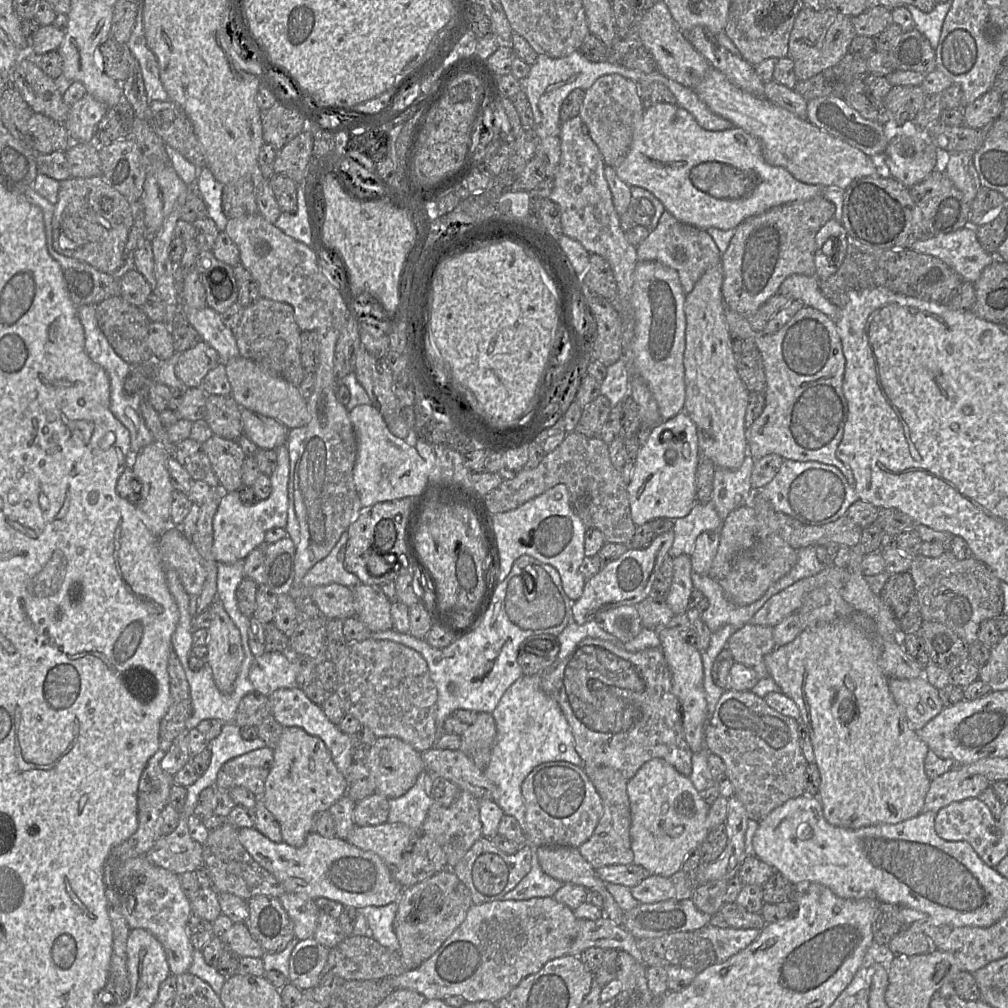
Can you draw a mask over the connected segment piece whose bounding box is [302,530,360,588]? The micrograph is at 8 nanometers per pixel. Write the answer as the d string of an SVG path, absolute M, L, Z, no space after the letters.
M345 530L330 553L305 574L302 579L304 587L313 588L336 583L353 588L360 584L359 578L344 567L348 538L348 532Z

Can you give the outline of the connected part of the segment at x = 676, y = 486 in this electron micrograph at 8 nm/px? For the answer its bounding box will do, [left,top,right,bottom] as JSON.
[627,412,700,526]

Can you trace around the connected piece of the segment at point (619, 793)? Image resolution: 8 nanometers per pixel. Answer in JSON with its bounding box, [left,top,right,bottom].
[577,764,633,869]

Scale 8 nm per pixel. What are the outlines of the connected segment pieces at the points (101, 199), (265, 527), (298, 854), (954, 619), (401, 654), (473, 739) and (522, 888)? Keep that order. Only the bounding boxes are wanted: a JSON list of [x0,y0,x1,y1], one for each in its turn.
[[52,175,136,274],[212,444,290,563],[239,828,404,910],[908,550,1003,645],[335,637,438,753],[460,712,496,755],[502,844,563,900]]

